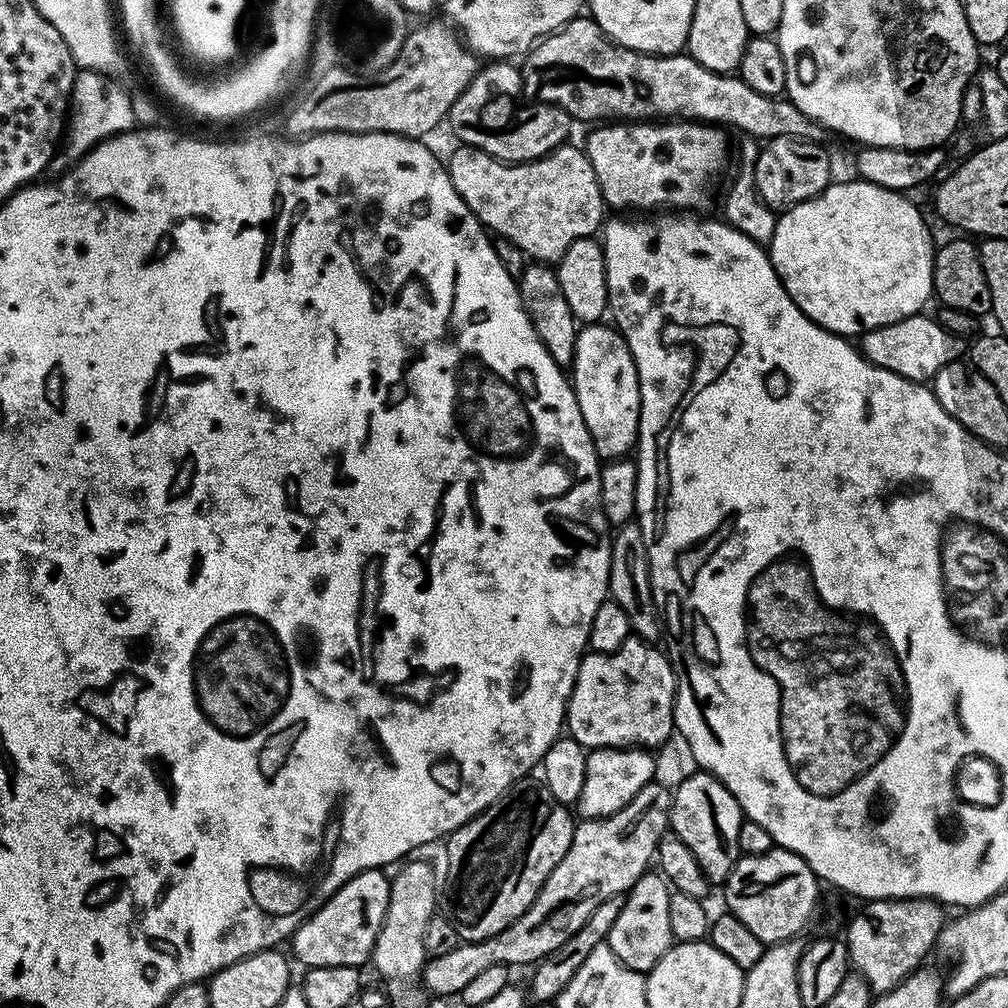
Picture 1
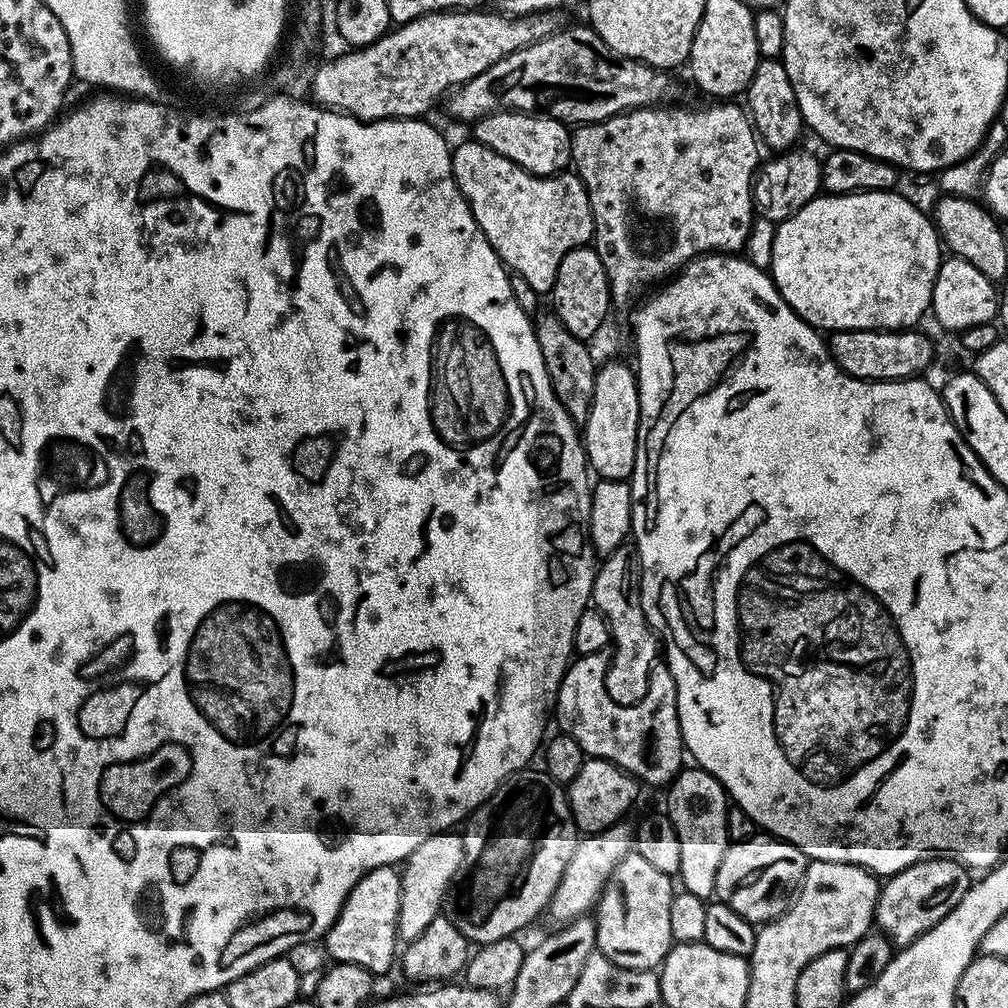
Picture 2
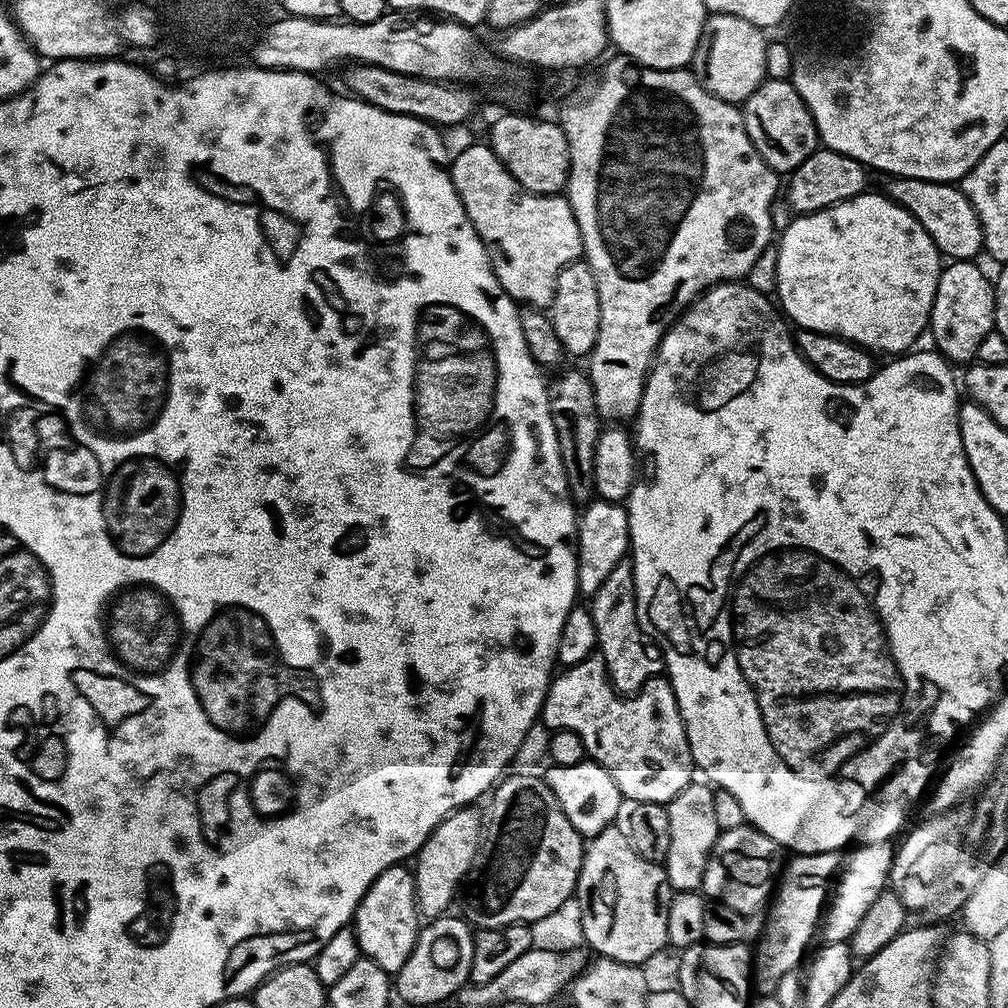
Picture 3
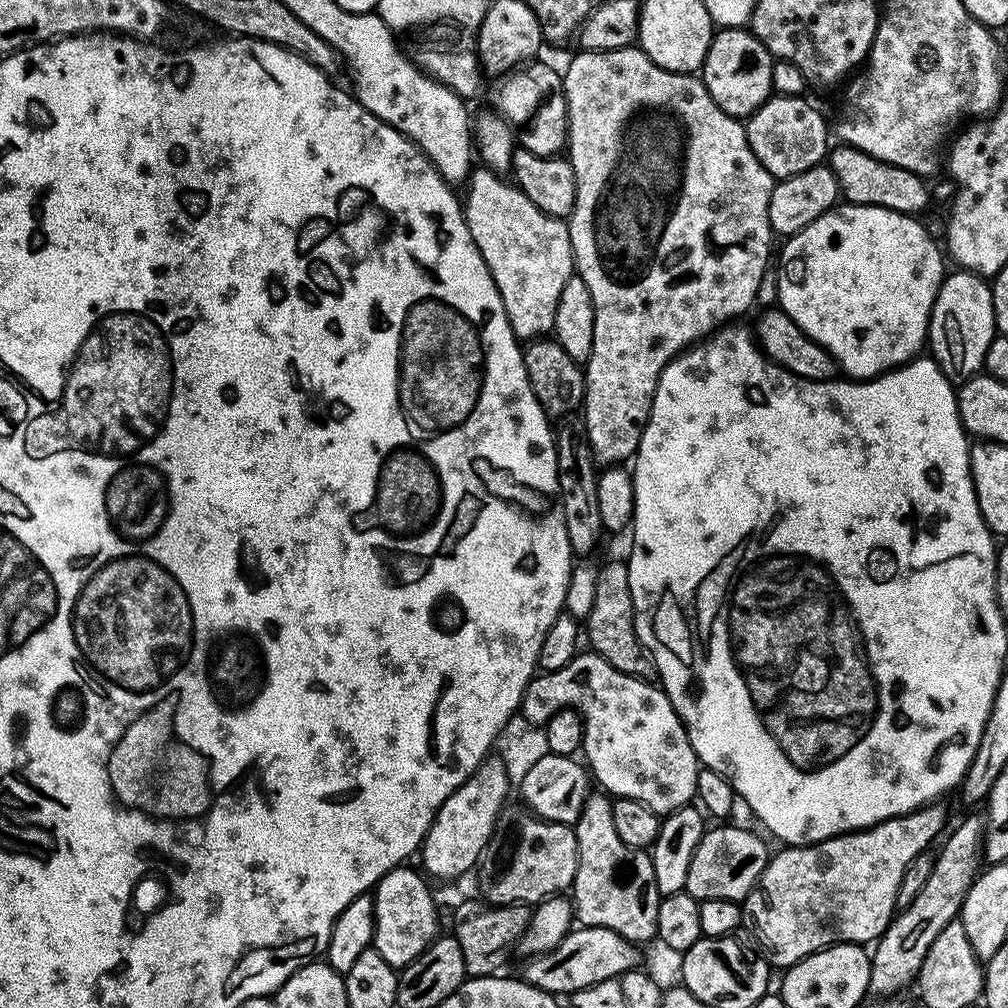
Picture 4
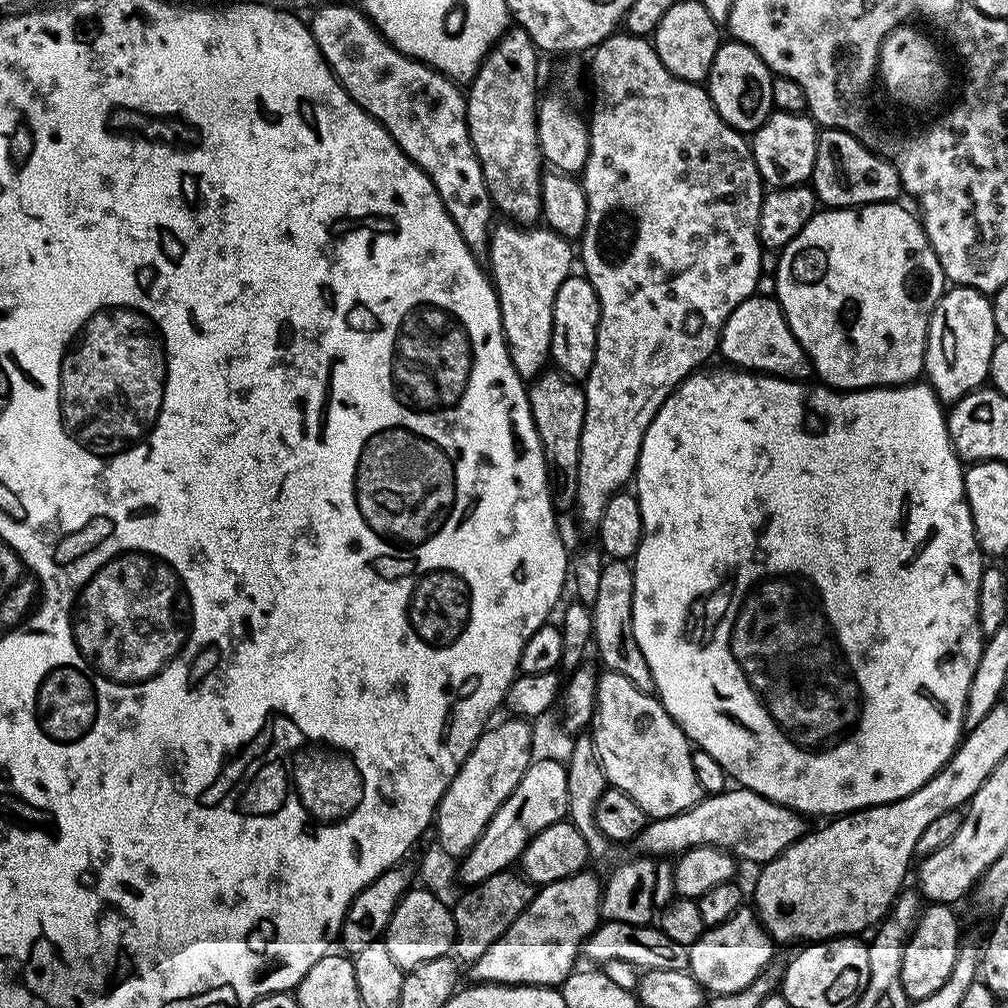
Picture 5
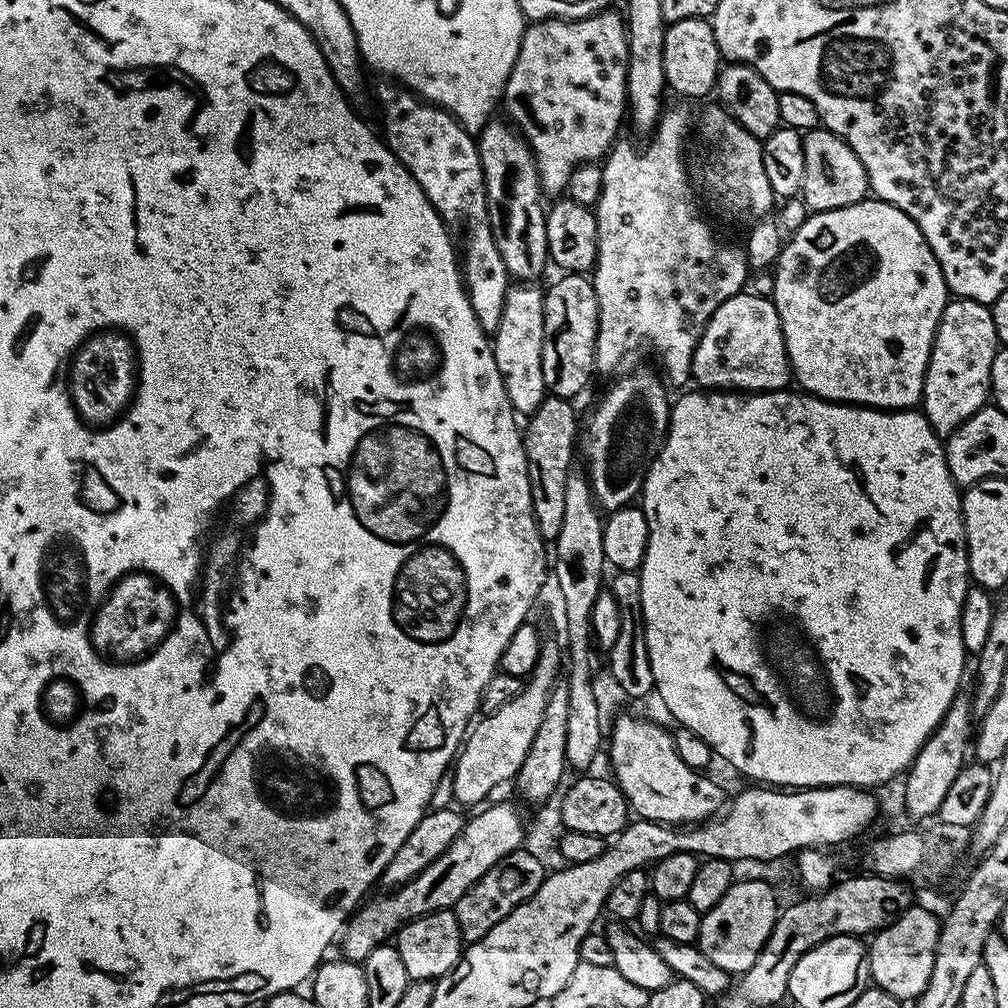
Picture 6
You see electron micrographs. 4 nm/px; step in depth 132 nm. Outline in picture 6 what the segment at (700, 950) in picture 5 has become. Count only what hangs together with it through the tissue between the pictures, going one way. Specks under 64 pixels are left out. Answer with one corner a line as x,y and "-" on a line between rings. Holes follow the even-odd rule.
737,879
730,886
730,890
726,890
726,894
722,894
718,906
714,906
714,910
701,915
698,946
702,950
702,954
706,954
706,958
710,962
714,962
714,966
720,966
729,974
742,974
746,970
750,970
750,966
754,966
754,958
758,958
762,946
770,938
777,915
776,892
766,881

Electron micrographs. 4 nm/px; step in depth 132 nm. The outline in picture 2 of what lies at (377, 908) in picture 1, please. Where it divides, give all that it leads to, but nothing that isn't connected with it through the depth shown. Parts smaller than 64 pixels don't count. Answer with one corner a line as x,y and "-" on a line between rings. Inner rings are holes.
395,867
375,868
366,873
346,898
338,918
330,926
322,944
338,964
357,964
373,974
384,972
398,956
398,910
400,909
400,872

